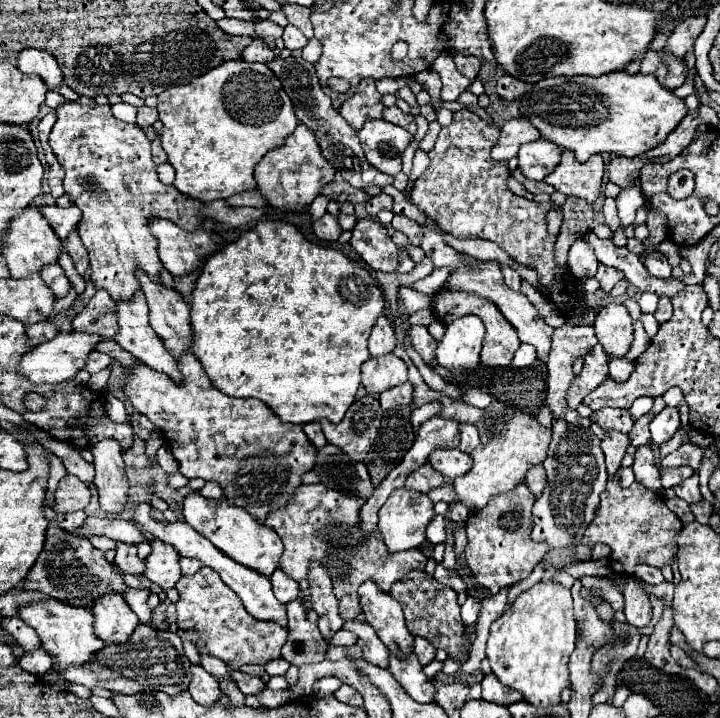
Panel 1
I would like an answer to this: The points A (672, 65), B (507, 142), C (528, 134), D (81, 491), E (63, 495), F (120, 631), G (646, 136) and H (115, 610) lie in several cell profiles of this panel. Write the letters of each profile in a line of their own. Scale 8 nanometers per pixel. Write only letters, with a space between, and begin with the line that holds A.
A
B C
D E
F H
G

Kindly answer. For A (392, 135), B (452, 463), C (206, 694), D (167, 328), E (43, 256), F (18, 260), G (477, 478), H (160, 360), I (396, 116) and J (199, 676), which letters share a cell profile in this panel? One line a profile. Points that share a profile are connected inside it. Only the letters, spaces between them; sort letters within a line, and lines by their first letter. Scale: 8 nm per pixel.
A
B
C J
D
E F
G
H
I

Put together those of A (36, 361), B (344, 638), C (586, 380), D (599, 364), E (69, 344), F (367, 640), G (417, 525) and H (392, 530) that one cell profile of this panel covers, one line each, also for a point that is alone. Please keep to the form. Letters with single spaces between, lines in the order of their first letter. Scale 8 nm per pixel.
A E
B
C D
F
G H

